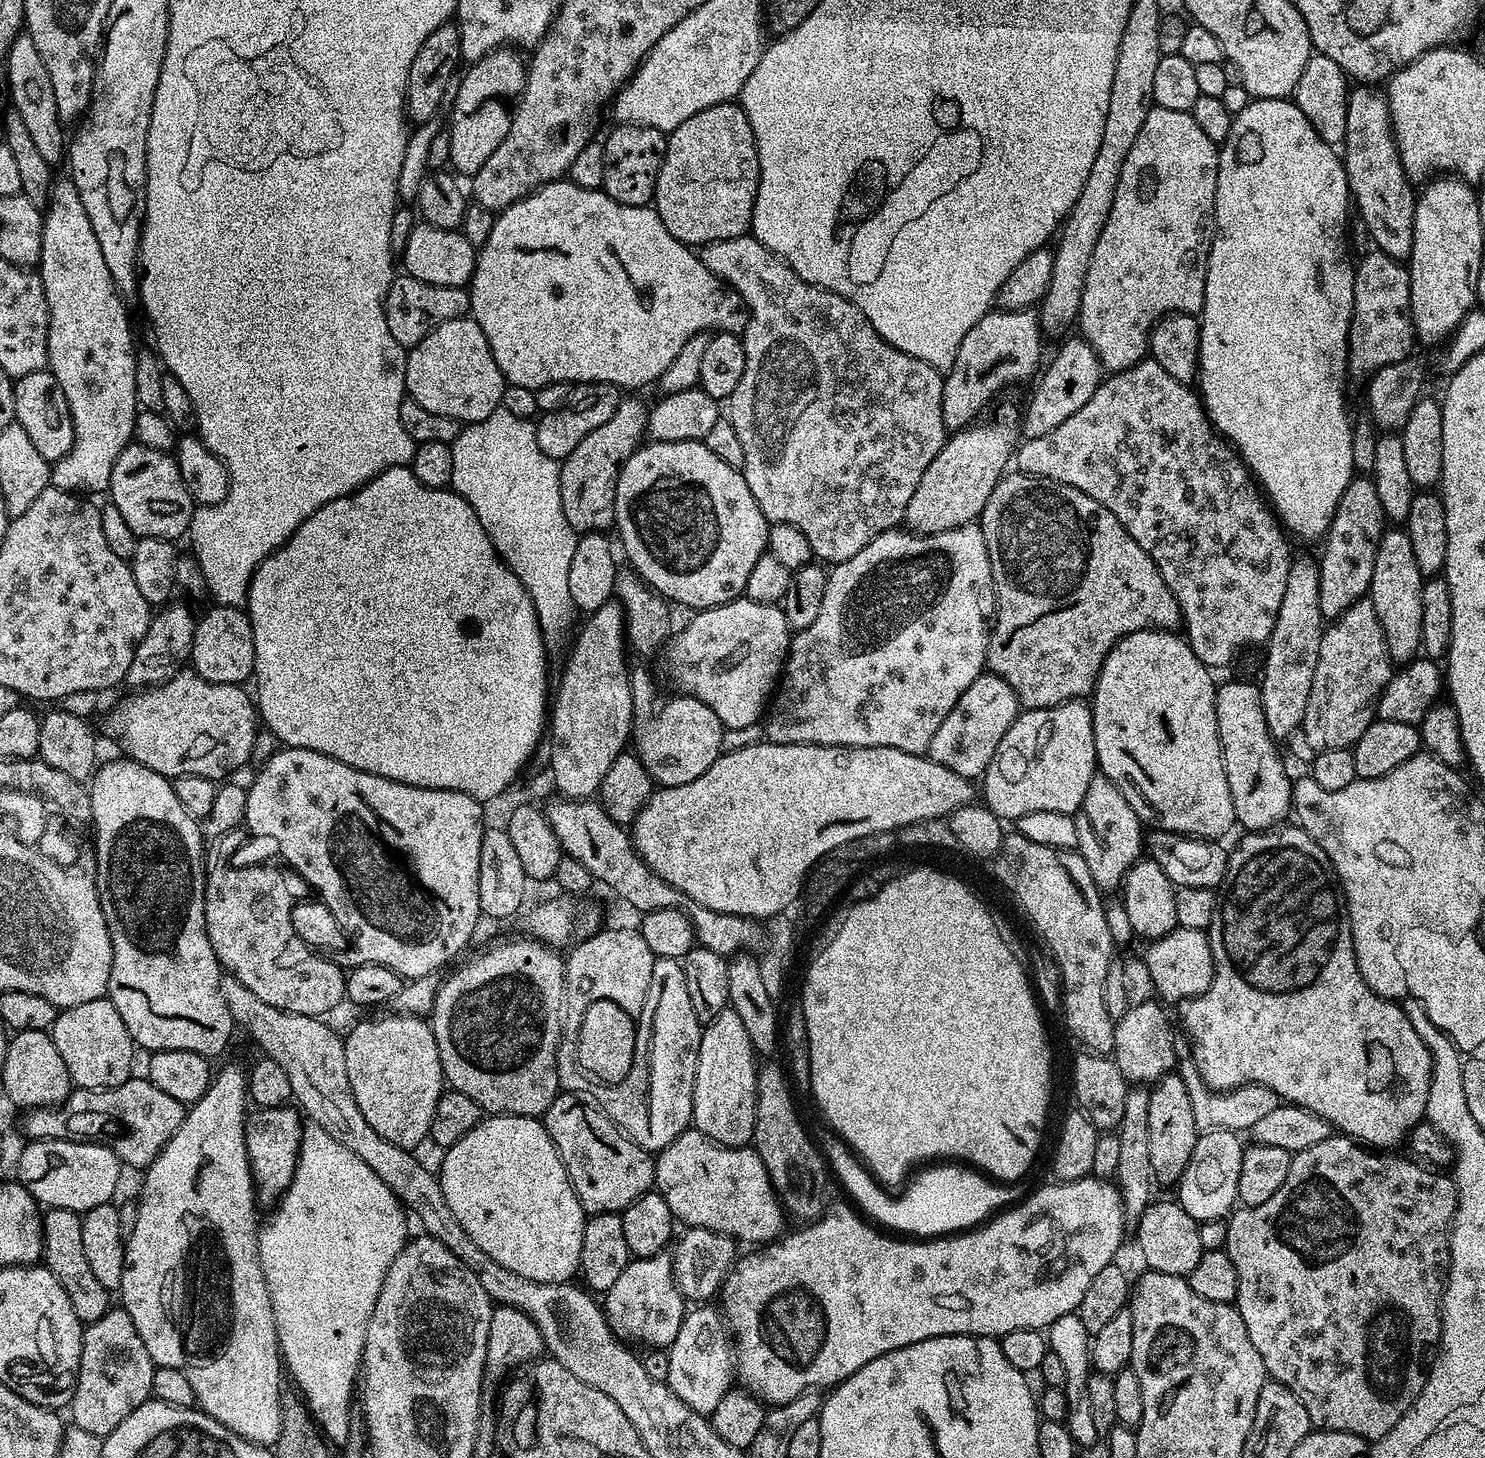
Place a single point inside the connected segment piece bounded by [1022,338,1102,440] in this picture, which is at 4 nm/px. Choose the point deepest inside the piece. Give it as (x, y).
(1073, 374)

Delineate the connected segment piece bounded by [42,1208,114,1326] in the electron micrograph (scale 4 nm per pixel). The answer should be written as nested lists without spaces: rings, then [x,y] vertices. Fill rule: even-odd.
[[[50,1208],[43,1213],[44,1221],[44,1254],[43,1263],[62,1282],[62,1290],[66,1290],[66,1298],[70,1298],[70,1306],[74,1306],[74,1314],[80,1320],[81,1325],[87,1326],[98,1322],[102,1314],[113,1307],[113,1297],[98,1282],[98,1277],[90,1270],[86,1262],[86,1254],[82,1246],[82,1222],[81,1213],[71,1212],[65,1208]]]

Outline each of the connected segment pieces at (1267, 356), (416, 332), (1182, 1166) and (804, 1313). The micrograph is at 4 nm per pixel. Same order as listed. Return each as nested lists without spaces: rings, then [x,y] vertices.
[[[1255,98],[1247,101],[1249,104],[1239,113],[1238,111],[1232,117],[1232,125],[1230,126],[1230,134],[1224,139],[1223,144],[1219,145],[1218,151],[1218,190],[1216,191],[1216,231],[1212,238],[1212,249],[1208,255],[1208,273],[1206,274],[1206,294],[1204,295],[1204,308],[1199,312],[1198,319],[1200,322],[1200,363],[1198,365],[1198,387],[1199,395],[1202,397],[1204,411],[1208,414],[1208,421],[1217,433],[1223,439],[1227,440],[1233,448],[1236,449],[1239,457],[1247,466],[1249,473],[1254,477],[1255,483],[1262,489],[1263,495],[1266,497],[1271,509],[1276,513],[1281,525],[1293,537],[1297,536],[1300,540],[1316,540],[1324,538],[1328,534],[1328,528],[1331,526],[1332,516],[1335,514],[1336,507],[1339,506],[1339,499],[1342,498],[1343,491],[1346,490],[1347,484],[1354,477],[1354,450],[1352,449],[1352,430],[1353,421],[1348,421],[1348,404],[1344,401],[1344,387],[1350,381],[1350,373],[1348,370],[1348,331],[1352,325],[1352,311],[1354,310],[1354,260],[1348,257],[1348,208],[1350,212],[1350,193],[1348,191],[1348,175],[1344,169],[1344,161],[1341,153],[1337,151],[1333,145],[1327,144],[1322,138],[1318,138],[1318,130],[1314,130],[1314,126],[1310,126],[1310,121],[1306,118],[1306,114],[1302,114],[1302,110],[1298,110],[1298,106],[1291,99],[1282,100],[1258,100]]]
[[[407,274],[397,275],[393,279],[384,303],[386,326],[390,326],[394,342],[406,350],[422,342],[422,338],[426,338],[426,334],[430,334],[442,322],[465,319],[469,312],[467,287],[434,286]]]
[[[1177,1074],[1163,1076],[1155,1081],[1149,1091],[1150,1098],[1150,1166],[1153,1177],[1164,1184],[1175,1185],[1179,1181],[1182,1170],[1186,1170],[1186,1162],[1190,1162],[1190,1154],[1194,1154],[1194,1146],[1198,1131],[1194,1124],[1193,1107],[1186,1085]]]
[[[1091,1174],[1077,1180],[1062,1180],[1044,1184],[1040,1189],[1029,1191],[1015,1206],[993,1215],[975,1230],[965,1230],[959,1234],[948,1234],[943,1238],[924,1238],[917,1242],[912,1238],[893,1238],[877,1230],[871,1223],[864,1224],[865,1217],[851,1203],[836,1204],[827,1209],[818,1220],[813,1220],[801,1232],[789,1231],[779,1238],[757,1247],[749,1256],[741,1255],[724,1280],[722,1315],[734,1333],[734,1372],[739,1383],[754,1396],[760,1397],[768,1406],[779,1406],[798,1398],[798,1394],[816,1389],[828,1390],[850,1378],[866,1362],[874,1362],[890,1350],[910,1346],[935,1336],[990,1336],[999,1338],[1010,1334],[1010,1330],[1035,1328],[1047,1330],[1058,1318],[1079,1309],[1086,1289],[1094,1282],[1101,1270],[1117,1259],[1116,1251],[1124,1240],[1124,1207],[1120,1189],[1111,1179]]]

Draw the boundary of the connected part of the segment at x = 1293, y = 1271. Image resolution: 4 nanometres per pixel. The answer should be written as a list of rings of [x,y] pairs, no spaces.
[[[1331,1134],[1324,1141],[1315,1142],[1314,1146],[1293,1155],[1286,1182],[1278,1186],[1278,1191],[1267,1202],[1262,1202],[1262,1206],[1237,1207],[1227,1217],[1228,1229],[1222,1244],[1230,1262],[1234,1262],[1234,1270],[1238,1270],[1238,1294],[1234,1306],[1240,1311],[1246,1334],[1250,1334],[1250,1342],[1254,1342],[1254,1350],[1262,1354],[1265,1373],[1285,1384],[1294,1398],[1306,1406],[1313,1429],[1358,1434],[1366,1442],[1375,1442],[1390,1434],[1390,1430],[1398,1426],[1398,1418],[1410,1410],[1418,1394],[1422,1394],[1422,1386],[1426,1386],[1428,1371],[1440,1348],[1440,1303],[1444,1301],[1444,1286],[1450,1275],[1448,1240],[1452,1236],[1452,1220],[1456,1217],[1456,1182],[1451,1175],[1443,1176],[1440,1173],[1443,1171],[1433,1170],[1415,1159],[1403,1160],[1392,1155],[1396,1154],[1369,1150],[1363,1143],[1343,1134]]]

